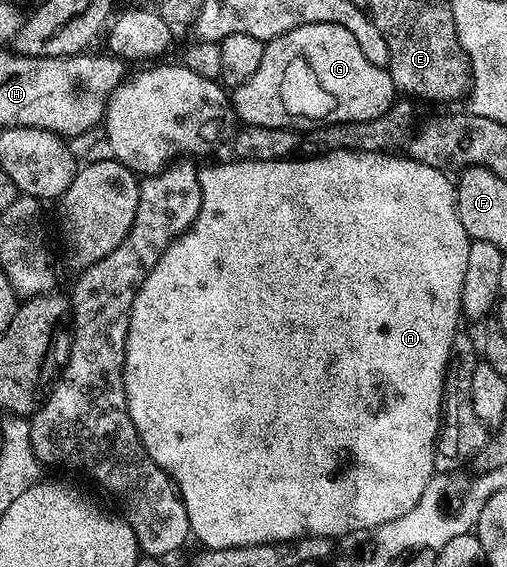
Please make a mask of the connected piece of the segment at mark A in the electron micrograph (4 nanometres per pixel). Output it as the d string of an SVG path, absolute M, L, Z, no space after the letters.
M331 151L329 155L313 155L311 157L289 157L278 161L250 161L236 159L232 163L220 163L217 167L199 168L200 191L202 205L198 209L198 217L188 230L183 231L175 241L162 253L162 257L154 265L155 271L172 271L172 267L180 267L180 271L192 271L192 275L180 275L184 283L180 287L204 287L204 291L216 291L216 307L220 307L220 291L224 291L224 311L216 311L216 315L224 315L224 323L128 323L128 336L124 346L124 388L128 412L134 421L134 429L138 429L138 437L152 458L162 470L167 471L180 492L180 499L188 514L192 526L191 534L204 542L205 548L241 547L255 543L283 544L285 541L302 539L306 535L348 535L351 531L371 532L384 522L393 521L409 513L422 497L427 483L434 478L438 456L436 454L436 437L440 434L440 420L444 405L444 374L448 368L448 358L452 352L452 342L458 334L456 327L462 320L460 298L462 297L462 281L466 277L466 253L470 242L466 229L462 229L462 221L456 212L456 188L453 180L438 170L411 157L400 156L400 153L366 153L365 151Z

